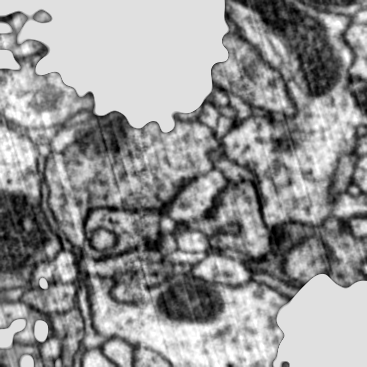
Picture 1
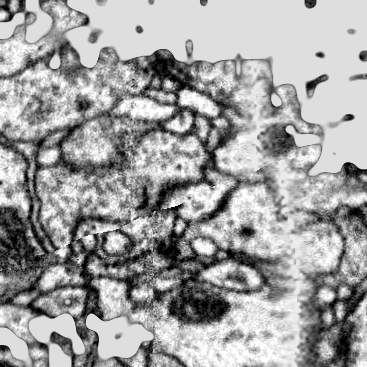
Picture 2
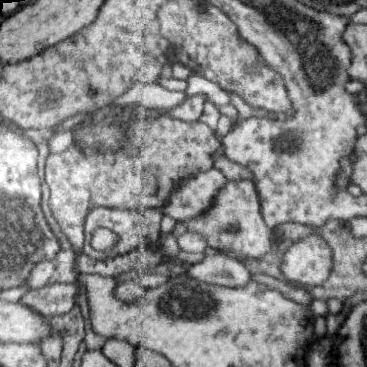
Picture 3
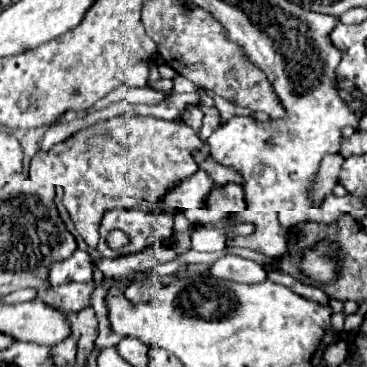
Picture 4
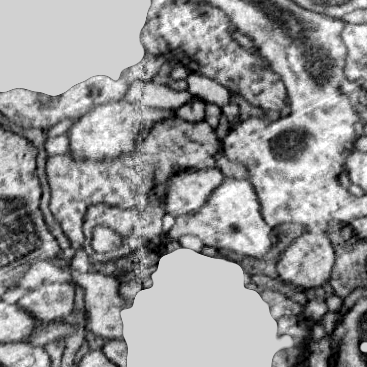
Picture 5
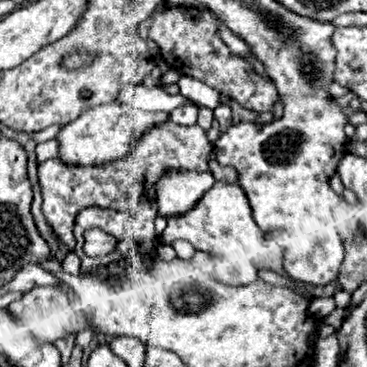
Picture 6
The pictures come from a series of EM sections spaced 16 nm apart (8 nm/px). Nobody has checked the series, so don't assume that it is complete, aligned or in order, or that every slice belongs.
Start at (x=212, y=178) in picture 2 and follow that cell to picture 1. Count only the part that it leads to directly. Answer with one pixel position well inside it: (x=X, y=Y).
(x=236, y=174)

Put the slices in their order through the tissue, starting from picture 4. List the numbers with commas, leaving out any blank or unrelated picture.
4, 1, 3, 2, 5, 6

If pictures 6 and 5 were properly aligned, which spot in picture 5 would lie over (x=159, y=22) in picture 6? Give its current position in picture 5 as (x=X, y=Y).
(x=167, y=18)

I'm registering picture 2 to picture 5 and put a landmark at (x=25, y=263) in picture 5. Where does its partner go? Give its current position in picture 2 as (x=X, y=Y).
(x=37, y=266)

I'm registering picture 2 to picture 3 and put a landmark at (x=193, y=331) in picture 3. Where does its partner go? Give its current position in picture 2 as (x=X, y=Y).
(x=205, y=334)

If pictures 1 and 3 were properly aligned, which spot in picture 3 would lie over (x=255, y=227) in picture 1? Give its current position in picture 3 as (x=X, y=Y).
(x=255, y=227)

